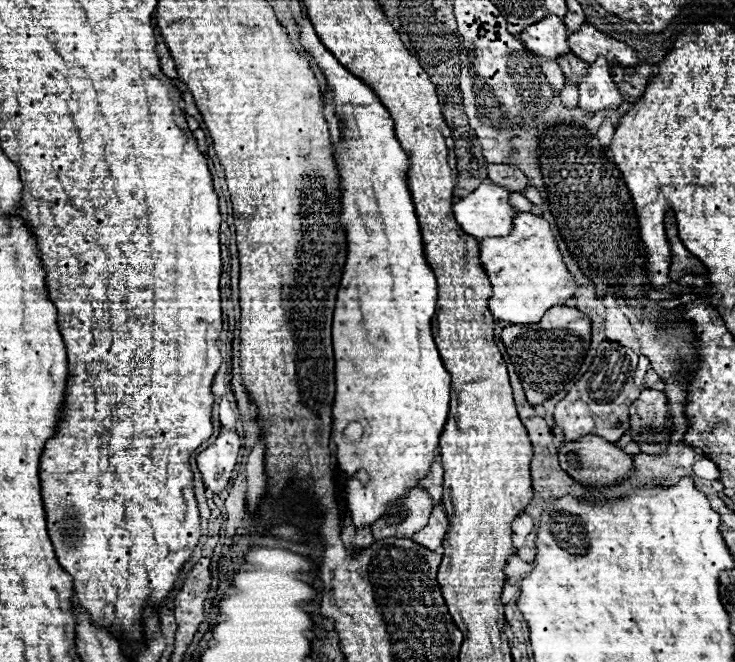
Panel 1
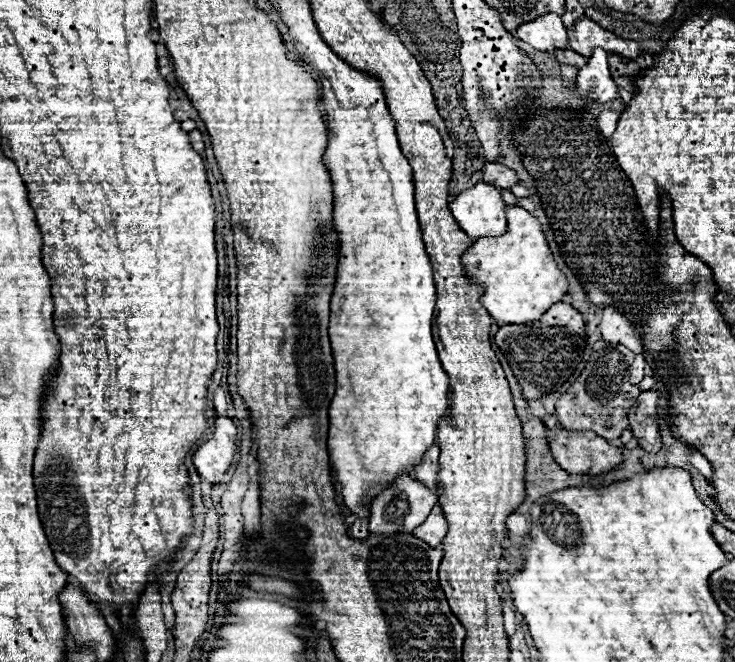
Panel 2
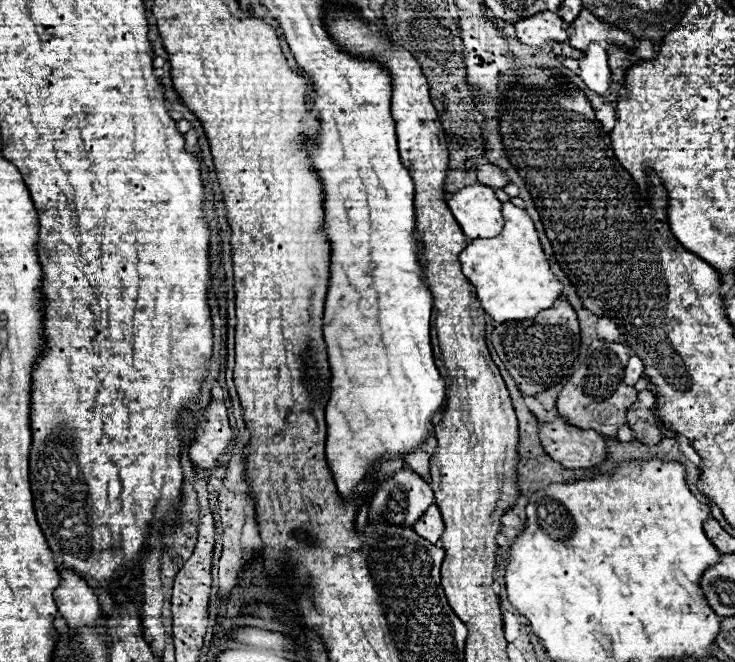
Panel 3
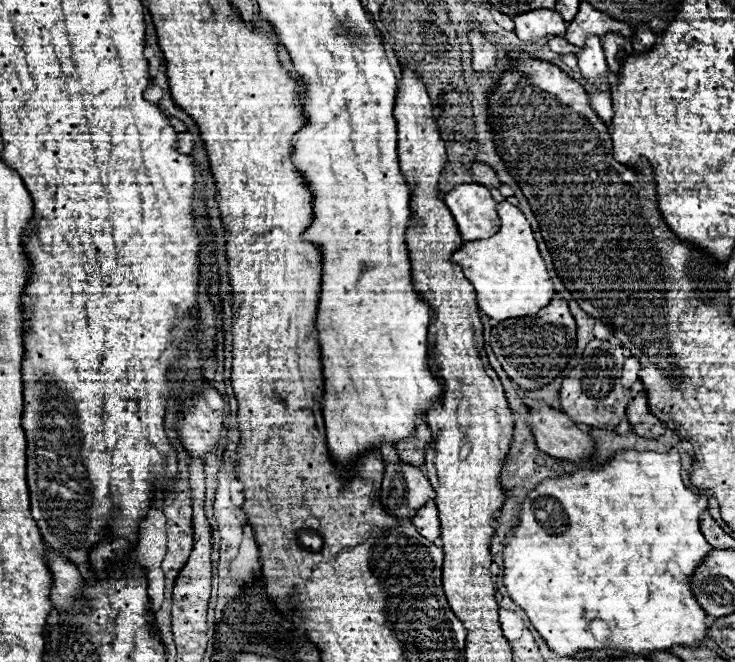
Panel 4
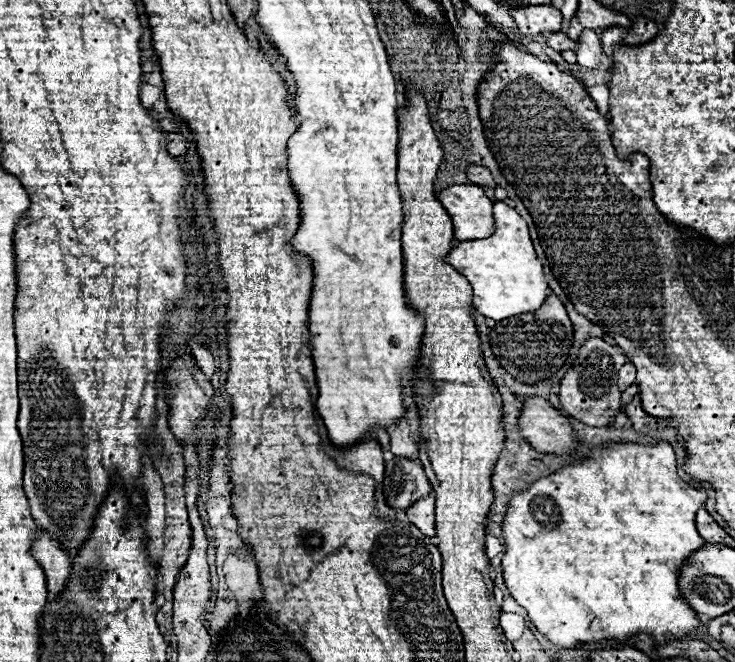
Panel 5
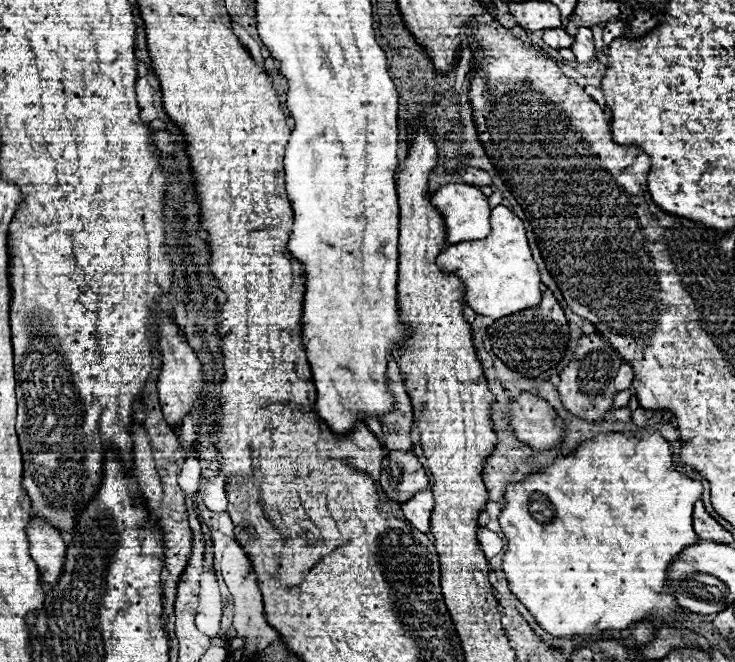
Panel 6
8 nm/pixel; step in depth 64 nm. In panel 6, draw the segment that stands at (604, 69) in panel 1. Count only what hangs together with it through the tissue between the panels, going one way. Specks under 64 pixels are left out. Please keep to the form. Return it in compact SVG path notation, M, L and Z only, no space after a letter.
M578 28L578 34L574 36L572 50L574 50L578 62L590 64L596 60L596 46L594 46L594 38L592 38L590 28Z

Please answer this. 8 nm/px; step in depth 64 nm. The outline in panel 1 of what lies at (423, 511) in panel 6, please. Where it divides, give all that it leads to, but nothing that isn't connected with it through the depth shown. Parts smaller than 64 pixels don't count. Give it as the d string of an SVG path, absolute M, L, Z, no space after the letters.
M438 506L432 510L430 522L420 532L416 532L416 536L412 536L412 540L416 544L422 544L424 548L438 550L442 546L446 530L448 530L448 516L444 514L444 508Z

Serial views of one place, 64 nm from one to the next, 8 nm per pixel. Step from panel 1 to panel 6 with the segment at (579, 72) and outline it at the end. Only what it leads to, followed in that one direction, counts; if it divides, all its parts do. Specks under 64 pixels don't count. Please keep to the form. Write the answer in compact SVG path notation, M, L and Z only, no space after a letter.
M550 28L544 30L544 42L556 50L560 48L570 48L572 46L572 36L568 36L562 28Z

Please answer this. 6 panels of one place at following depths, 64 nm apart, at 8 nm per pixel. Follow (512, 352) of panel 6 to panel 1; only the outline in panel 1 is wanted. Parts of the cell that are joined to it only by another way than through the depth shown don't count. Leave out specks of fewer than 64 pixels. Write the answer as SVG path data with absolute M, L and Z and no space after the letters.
M556 306L550 308L538 324L508 326L502 330L500 338L510 354L514 370L520 376L528 402L532 406L538 406L548 398L556 396L560 390L564 390L566 384L570 384L576 378L586 358L586 352L590 350L592 320L588 314L576 308Z

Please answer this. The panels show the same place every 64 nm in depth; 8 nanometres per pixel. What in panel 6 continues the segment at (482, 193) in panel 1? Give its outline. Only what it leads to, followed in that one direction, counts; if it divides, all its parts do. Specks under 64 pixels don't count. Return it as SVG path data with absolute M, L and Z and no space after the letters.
M446 184L432 196L432 204L440 208L440 214L444 216L444 222L448 228L448 244L486 238L490 234L490 210L492 208L488 206L488 200L480 192L480 188L470 186L470 184Z

